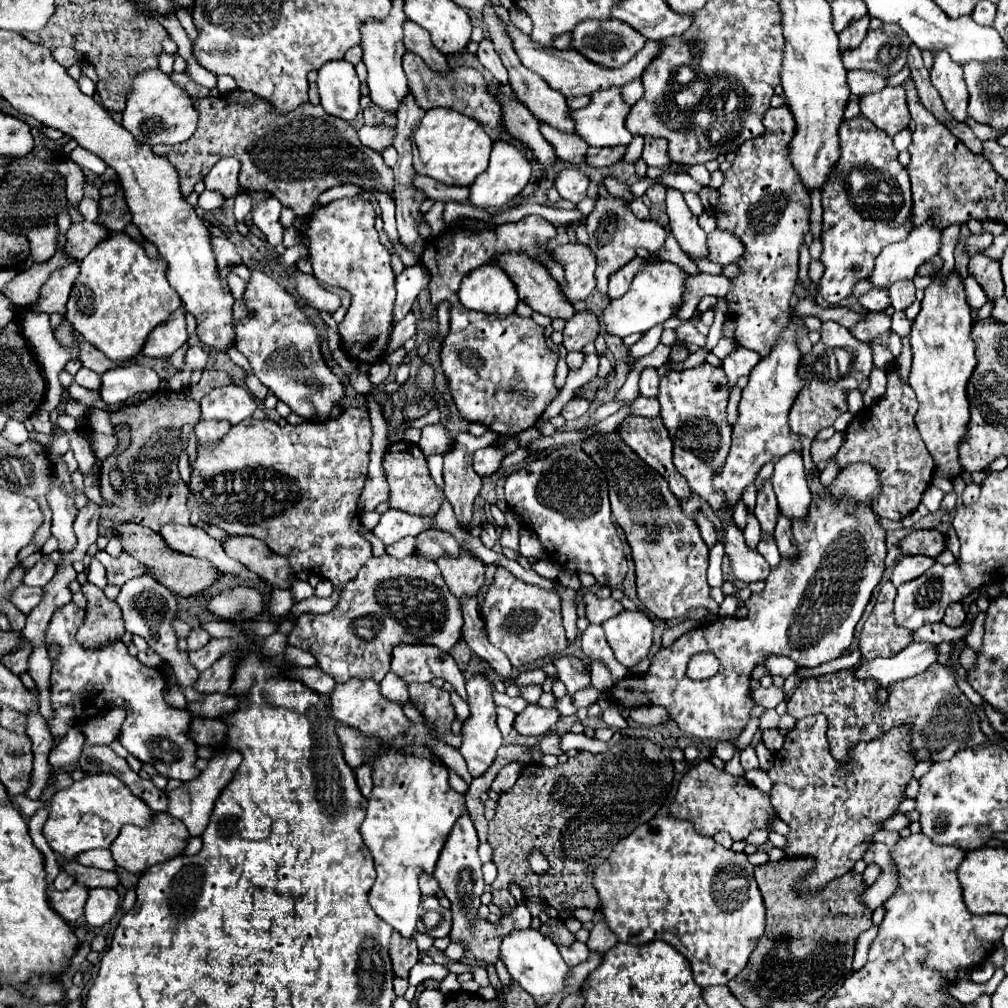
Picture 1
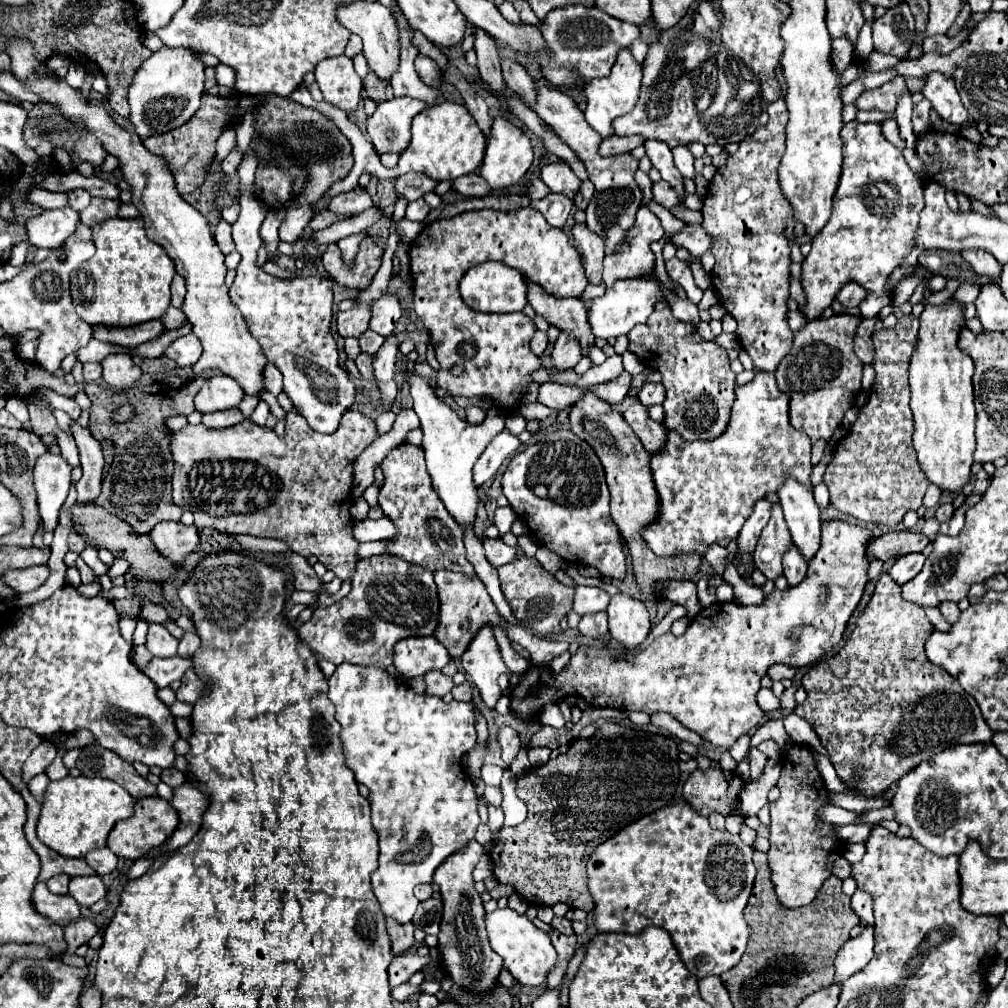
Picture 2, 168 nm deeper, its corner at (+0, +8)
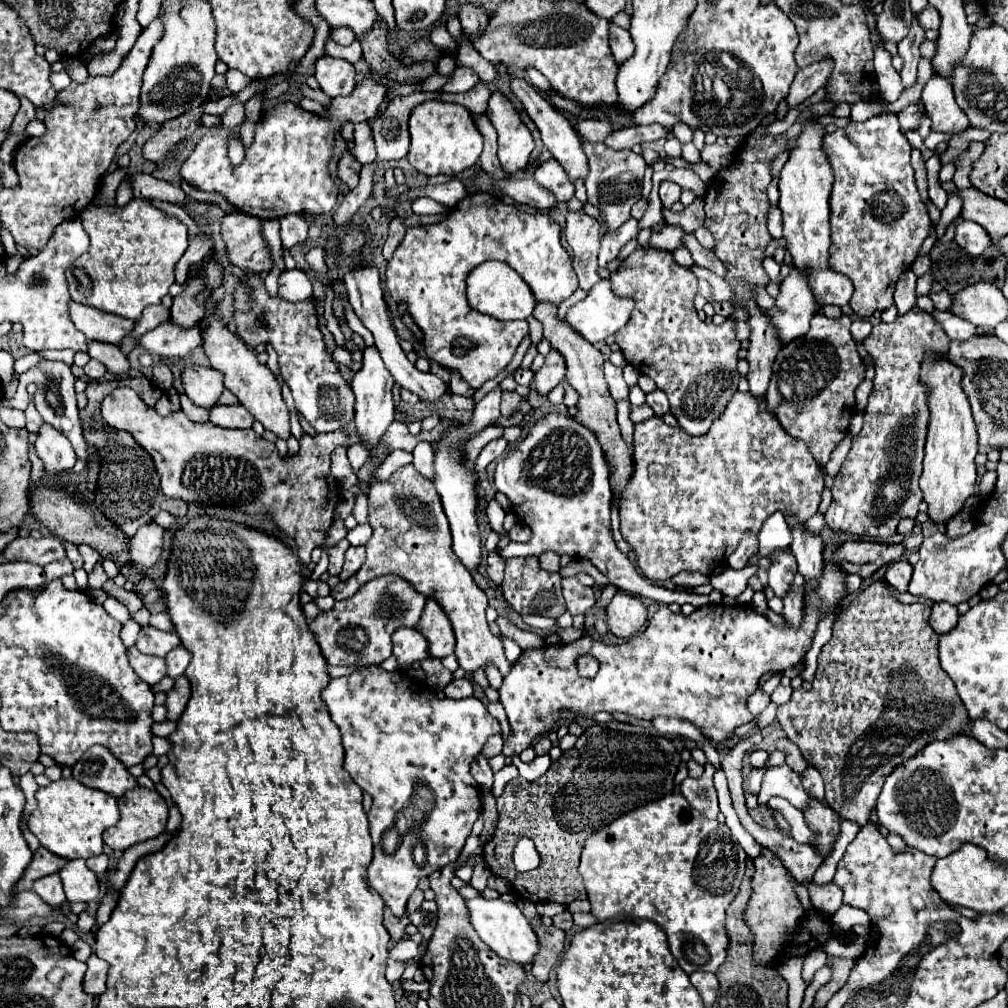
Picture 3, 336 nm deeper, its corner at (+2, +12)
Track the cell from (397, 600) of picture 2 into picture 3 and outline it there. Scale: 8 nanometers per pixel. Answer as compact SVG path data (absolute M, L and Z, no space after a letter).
M380 577L366 583L354 597L336 601L334 609L318 615L310 629L330 665L380 665L392 655L392 633L398 627L416 627L426 599L398 577Z

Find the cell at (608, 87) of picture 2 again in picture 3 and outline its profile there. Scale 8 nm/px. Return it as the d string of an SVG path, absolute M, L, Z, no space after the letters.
M610 23L610 49L618 65L624 63L634 53L634 43L632 43L630 33L614 23Z

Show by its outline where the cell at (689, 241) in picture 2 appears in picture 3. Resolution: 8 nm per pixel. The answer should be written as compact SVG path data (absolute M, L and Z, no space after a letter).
M664 225L660 231L654 231L648 245L652 249L662 249L662 251L674 251L682 247L682 235L684 229L678 225Z

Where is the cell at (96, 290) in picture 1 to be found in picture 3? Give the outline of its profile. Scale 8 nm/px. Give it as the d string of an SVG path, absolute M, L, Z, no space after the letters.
M132 199L124 207L90 205L80 217L90 237L90 249L76 261L74 267L66 271L70 297L106 313L114 313L132 321L140 319L142 309L148 305L158 305L174 283L174 267L188 249L188 227L178 217L156 209L148 199Z

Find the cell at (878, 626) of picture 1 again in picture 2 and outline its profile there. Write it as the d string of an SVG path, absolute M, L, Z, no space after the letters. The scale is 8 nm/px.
M884 573L866 609L856 619L856 629L846 645L832 659L814 663L802 677L802 687L808 697L796 707L796 713L812 723L816 735L826 747L838 775L866 797L880 795L894 785L908 771L918 767L924 759L958 745L958 743L990 743L994 731L984 723L978 703L968 695L960 683L952 679L942 667L930 663L924 653L924 641L932 633L922 607L900 597L900 585Z

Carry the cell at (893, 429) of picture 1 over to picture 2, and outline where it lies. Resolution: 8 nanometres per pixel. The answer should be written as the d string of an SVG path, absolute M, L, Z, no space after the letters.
M904 315L894 329L880 329L872 335L876 347L876 379L868 403L860 409L850 433L834 447L824 473L830 489L830 503L842 513L860 521L874 521L896 527L906 511L916 511L928 487L912 447L912 411L908 387L908 363L918 335L918 317Z

